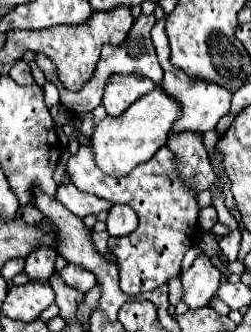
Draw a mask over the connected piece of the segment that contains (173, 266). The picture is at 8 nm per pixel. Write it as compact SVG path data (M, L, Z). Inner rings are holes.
M88 145L80 147L78 155L70 157L68 161L68 175L72 171L72 183L84 191L98 197L104 197L112 203L126 203L130 205L138 219L138 231L126 235L126 237L110 237L108 249L116 257L116 263L120 267L120 289L128 295L138 295L144 291L152 291L164 283L168 283L170 277L176 277L180 273L180 263L184 253L196 243L196 223L198 223L198 205L196 195L184 185L180 175L174 167L174 155L164 145L156 151L156 155L134 167L128 177L112 179L94 163L92 149Z

